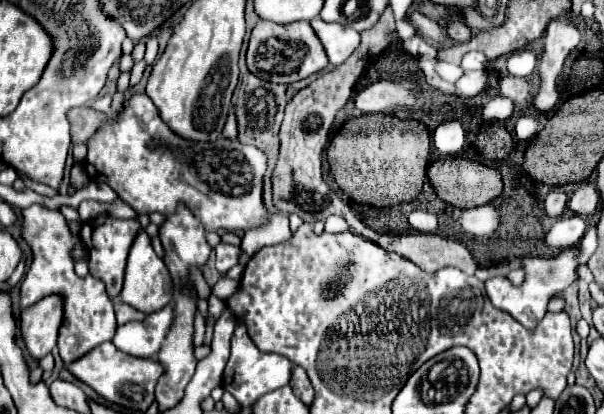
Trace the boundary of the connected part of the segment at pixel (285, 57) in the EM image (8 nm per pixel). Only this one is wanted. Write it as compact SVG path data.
M259 21L251 33L251 41L247 49L247 67L251 69L251 73L271 83L295 83L313 73L327 69L329 61L309 21L295 21L287 25L279 25L273 21Z

